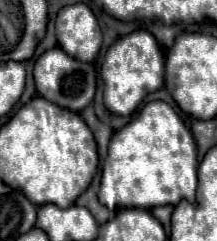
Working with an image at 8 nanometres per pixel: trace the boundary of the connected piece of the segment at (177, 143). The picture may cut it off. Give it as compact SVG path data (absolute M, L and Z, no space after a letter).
M151 101L131 123L115 131L101 173L99 201L111 211L123 207L153 209L159 205L177 205L181 199L193 201L197 187L195 139L171 105Z

